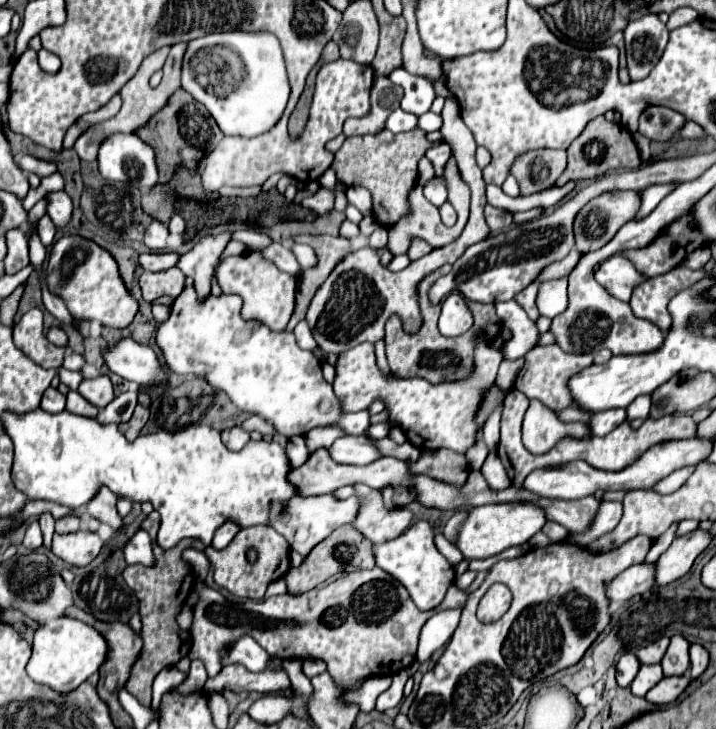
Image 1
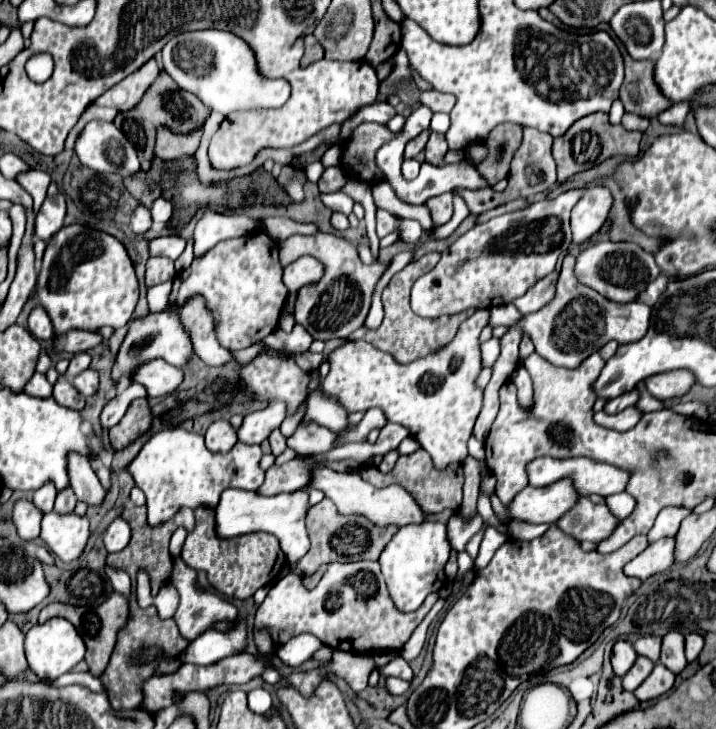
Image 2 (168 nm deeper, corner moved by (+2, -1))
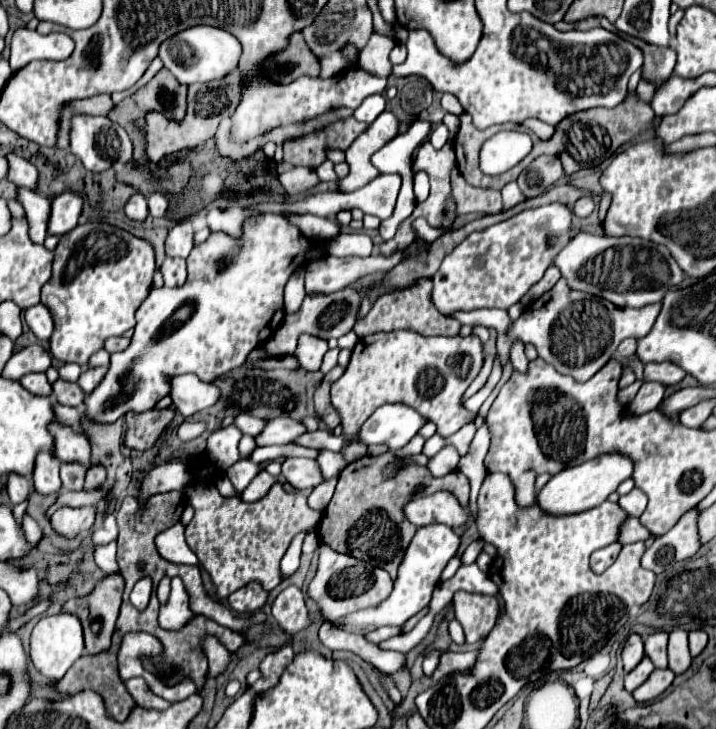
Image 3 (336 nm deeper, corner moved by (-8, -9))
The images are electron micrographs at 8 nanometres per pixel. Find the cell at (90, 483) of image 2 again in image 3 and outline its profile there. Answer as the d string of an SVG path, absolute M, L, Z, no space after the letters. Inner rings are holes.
M56 422L50 426L50 432L56 438L56 458L64 464L64 462L82 462L82 466L86 466L86 470L90 470L92 464L92 452L90 452L90 442L74 432L72 428Z

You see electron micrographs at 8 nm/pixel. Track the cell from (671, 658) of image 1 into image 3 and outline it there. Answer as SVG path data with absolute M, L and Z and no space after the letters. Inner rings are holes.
M674 630L670 634L668 660L670 660L670 670L674 670L674 674L684 674L690 668L692 656L688 650L688 632Z

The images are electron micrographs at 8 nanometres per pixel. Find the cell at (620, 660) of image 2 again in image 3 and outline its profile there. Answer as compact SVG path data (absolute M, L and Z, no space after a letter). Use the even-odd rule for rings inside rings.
M632 634L626 640L626 646L622 650L622 660L624 660L624 670L630 672L634 670L634 666L638 666L638 662L644 658L644 644L642 638L638 634Z

